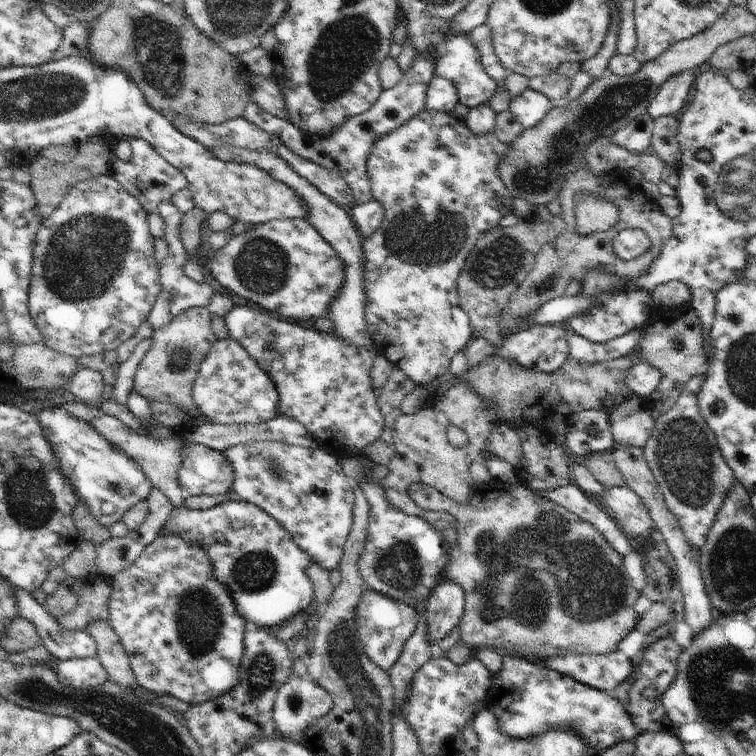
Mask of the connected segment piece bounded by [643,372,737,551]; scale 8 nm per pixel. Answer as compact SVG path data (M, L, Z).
M708 372L686 384L676 403L654 424L643 447L643 456L662 492L666 507L678 520L684 539L700 551L707 542L726 494L737 484L734 472L719 452L715 435L707 428L698 409L698 394Z

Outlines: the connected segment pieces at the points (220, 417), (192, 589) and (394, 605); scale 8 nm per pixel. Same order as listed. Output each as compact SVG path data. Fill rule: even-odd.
M231 337L214 342L203 357L192 390L199 414L220 425L263 424L278 415L279 395L275 383L250 354Z
M159 535L151 544L148 544L131 566L121 569L111 580L111 594L107 605L110 613L109 626L116 632L125 649L125 654L129 657L129 666L134 674L137 684L152 693L160 696L169 695L198 705L214 698L230 693L240 679L240 666L245 652L245 632L249 629L248 622L237 612L236 604L228 590L214 577L213 562L209 558L206 550L193 541L186 541L184 537L177 535Z
M368 588L362 594L353 614L353 620L357 625L357 637L360 638L360 644L362 644L363 651L368 659L388 672L399 660L406 642L414 633L418 612L420 612L420 608L393 600Z

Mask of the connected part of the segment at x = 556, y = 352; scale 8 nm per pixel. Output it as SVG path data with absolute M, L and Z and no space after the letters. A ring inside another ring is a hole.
M546 324L522 328L503 340L501 350L517 364L552 373L568 359L566 334L566 326Z

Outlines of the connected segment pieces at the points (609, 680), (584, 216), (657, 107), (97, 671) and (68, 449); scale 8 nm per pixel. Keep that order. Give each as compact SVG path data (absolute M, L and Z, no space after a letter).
M619 649L602 655L570 652L545 660L538 658L538 662L560 675L600 691L612 690L634 671L631 659Z
M578 191L575 202L575 232L590 235L603 232L618 221L619 209L611 201L596 194Z
M683 71L678 75L673 75L668 78L652 103L648 106L646 110L647 114L656 120L659 117L669 116L680 116L682 114L682 109L687 100L689 100L688 95L690 94L690 88L692 84L695 84L697 80L697 74L692 71Z
M97 657L60 659L56 661L55 669L57 680L74 689L96 687L108 679L108 674Z
M58 406L46 407L36 414L62 472L69 478L77 497L86 502L90 514L101 526L108 529L120 521L133 505L146 501L153 492L153 485L140 466L123 449L99 436L88 422L74 418Z

